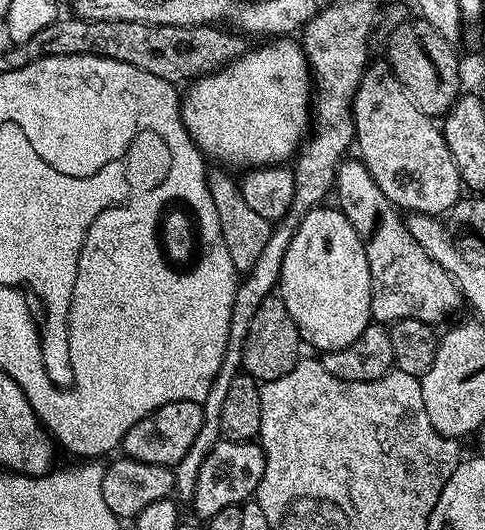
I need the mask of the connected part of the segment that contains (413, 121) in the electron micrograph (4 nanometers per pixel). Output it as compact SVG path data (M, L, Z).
M381 62L369 66L362 74L353 104L354 130L356 132L355 148L361 151L359 159L371 174L371 178L383 190L383 194L398 209L406 213L422 212L428 216L440 217L441 212L448 213L463 196L461 172L447 150L444 131L435 125L434 117L423 114L419 106L407 94L405 87L397 80L397 75L388 63Z

